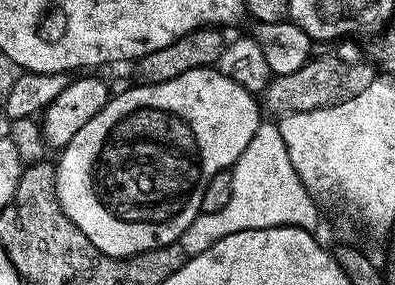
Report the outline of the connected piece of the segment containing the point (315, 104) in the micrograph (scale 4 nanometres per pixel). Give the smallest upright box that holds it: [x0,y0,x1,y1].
[264,55,376,117]

